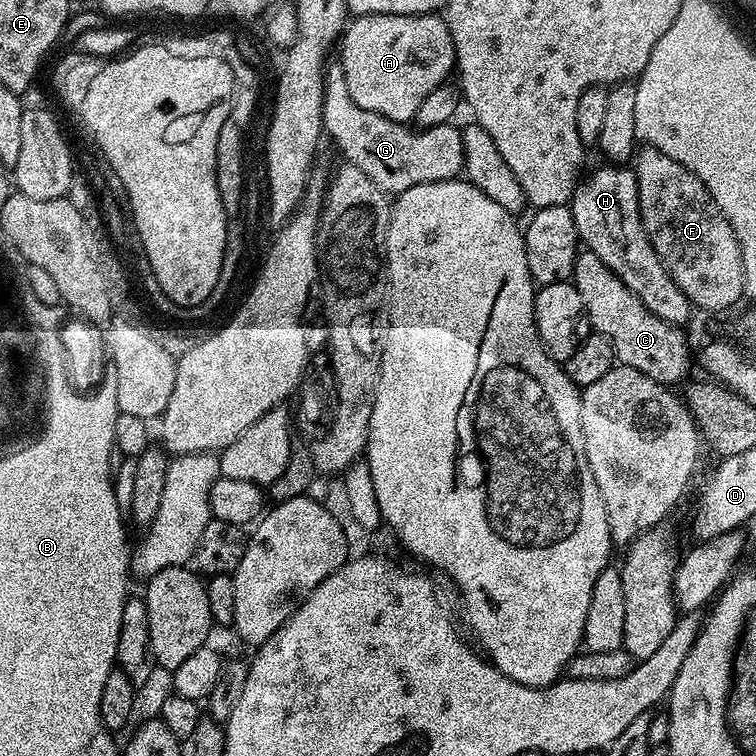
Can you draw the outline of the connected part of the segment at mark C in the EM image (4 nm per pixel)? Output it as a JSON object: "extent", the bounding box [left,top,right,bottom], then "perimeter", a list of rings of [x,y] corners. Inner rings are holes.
{"extent":[570,250,694,386],"perimeter":[[[587,250],[577,252],[570,282],[582,294],[591,331],[610,338],[610,346],[614,346],[614,354],[623,367],[642,370],[646,378],[654,378],[654,382],[665,386],[676,386],[679,380],[689,379],[688,367],[694,364],[694,352],[688,349],[685,329],[650,314],[598,254]]]}

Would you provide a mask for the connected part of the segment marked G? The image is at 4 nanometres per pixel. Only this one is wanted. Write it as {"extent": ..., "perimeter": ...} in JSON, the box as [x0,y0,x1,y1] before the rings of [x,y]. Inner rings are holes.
{"extent":[322,62,464,194],"perimeter":[[[332,62],[327,65],[324,73],[324,105],[322,106],[322,114],[324,115],[323,131],[340,147],[340,152],[344,155],[343,159],[349,164],[358,166],[358,170],[362,170],[362,174],[366,174],[366,178],[370,178],[370,182],[374,182],[385,194],[398,194],[402,190],[410,190],[410,186],[418,186],[422,182],[438,182],[439,180],[454,180],[463,173],[464,170],[464,133],[459,127],[455,128],[455,123],[439,124],[433,128],[425,128],[417,130],[408,124],[399,124],[390,118],[386,118],[382,114],[374,114],[370,110],[362,110],[362,106],[358,106],[358,102],[354,102],[354,98],[350,98],[350,89],[346,86],[346,74],[342,70],[342,66],[338,62]]]}

